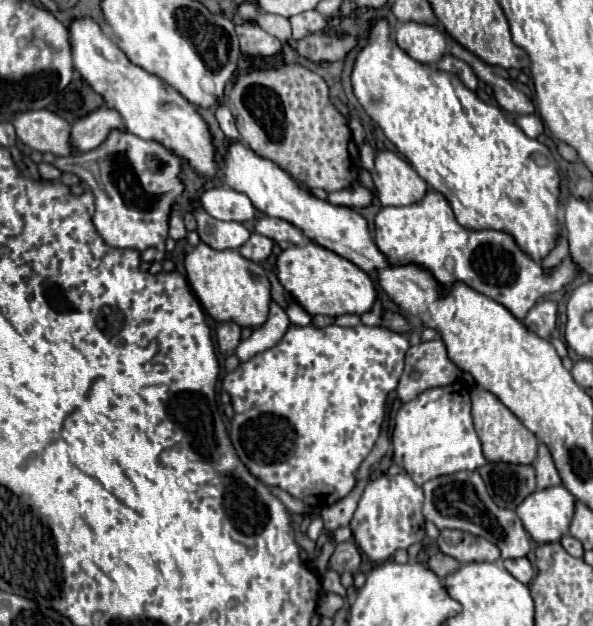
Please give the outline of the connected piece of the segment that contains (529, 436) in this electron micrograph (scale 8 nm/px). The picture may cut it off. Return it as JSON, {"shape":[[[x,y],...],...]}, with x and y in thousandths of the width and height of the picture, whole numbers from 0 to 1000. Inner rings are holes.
{"shape":[[[801,620],[794,626],[794,642],[798,642],[798,674],[804,696],[815,709],[815,728],[825,738],[855,738],[855,741],[899,741],[906,728],[906,712],[909,703],[902,700],[899,690],[892,690],[875,668],[841,642],[838,633],[831,633],[821,623]]]}

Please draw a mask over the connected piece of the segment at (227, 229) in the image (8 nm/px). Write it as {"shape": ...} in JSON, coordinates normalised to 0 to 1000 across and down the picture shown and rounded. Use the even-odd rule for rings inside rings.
{"shape":[[[322,319],[319,326],[322,326],[325,345],[332,351],[332,374],[336,374],[339,387],[356,393],[359,399],[403,396],[420,383],[423,371],[410,358],[366,351],[366,348],[352,345],[346,335],[339,335],[339,329],[329,319]]]}

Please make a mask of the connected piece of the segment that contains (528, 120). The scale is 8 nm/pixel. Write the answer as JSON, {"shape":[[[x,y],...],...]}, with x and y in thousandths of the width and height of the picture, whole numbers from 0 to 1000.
{"shape":[[[892,182],[892,185],[875,185],[872,188],[872,201],[892,217],[892,220],[906,220],[916,211],[916,195],[906,182]]]}

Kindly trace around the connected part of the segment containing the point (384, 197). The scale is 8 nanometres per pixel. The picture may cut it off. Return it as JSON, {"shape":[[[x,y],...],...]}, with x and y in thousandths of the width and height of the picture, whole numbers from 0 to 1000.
{"shape":[[[636,240],[629,291],[646,329],[686,329],[720,310],[720,291],[693,268],[686,256],[656,240]]]}

